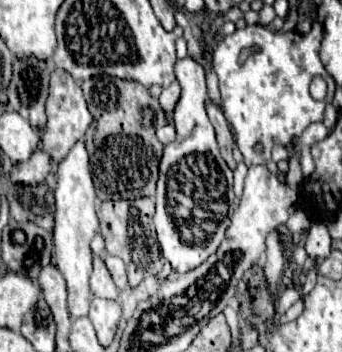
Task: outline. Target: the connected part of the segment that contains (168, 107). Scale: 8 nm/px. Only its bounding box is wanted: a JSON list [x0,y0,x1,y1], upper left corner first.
[159,81,181,117]

